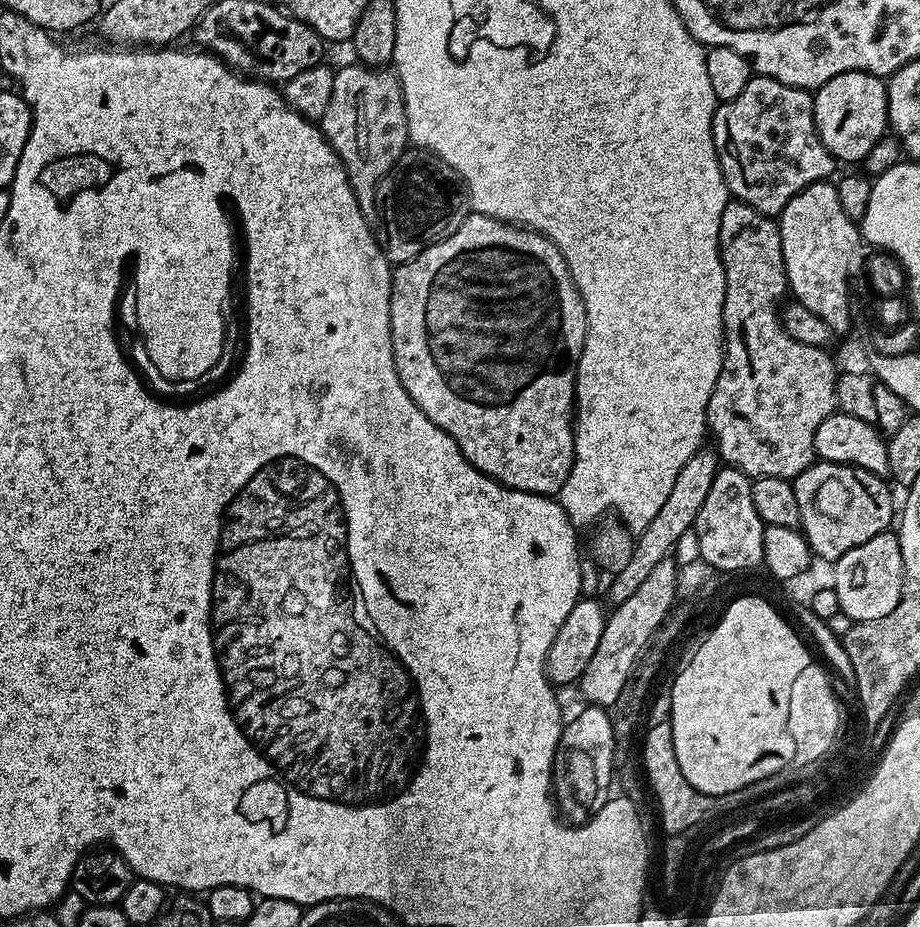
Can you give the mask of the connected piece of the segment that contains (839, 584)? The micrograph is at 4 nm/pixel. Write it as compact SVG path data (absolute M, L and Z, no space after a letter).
M895 531L883 532L870 538L870 542L862 542L862 546L854 546L854 550L846 550L842 558L835 560L834 568L834 587L840 611L853 622L886 618L886 614L898 606L900 595L903 594L904 563L900 553L900 537Z

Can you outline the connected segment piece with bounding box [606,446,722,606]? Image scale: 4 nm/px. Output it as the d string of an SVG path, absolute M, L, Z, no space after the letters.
M702 446L691 456L690 462L686 462L686 466L678 470L678 478L672 480L670 495L667 496L665 504L658 510L658 514L654 514L654 518L650 518L650 526L646 526L646 530L642 530L635 537L630 562L626 562L626 566L622 566L622 570L609 579L612 580L609 584L607 581L606 596L608 592L609 605L626 602L626 598L630 598L630 594L634 594L634 590L638 590L638 586L646 582L646 577L654 571L654 566L669 559L676 543L687 532L689 535L690 530L695 529L698 510L702 510L702 502L706 502L706 494L710 494L710 485L714 483L716 473L721 467L720 453L715 447Z

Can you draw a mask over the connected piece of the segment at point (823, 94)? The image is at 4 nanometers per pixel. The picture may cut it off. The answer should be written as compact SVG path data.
M847 72L830 78L830 82L815 89L812 113L820 140L837 161L848 164L863 162L866 154L889 131L888 89L885 81L868 72Z

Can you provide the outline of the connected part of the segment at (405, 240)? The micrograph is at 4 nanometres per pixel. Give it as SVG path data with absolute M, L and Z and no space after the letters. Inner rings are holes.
M408 150L398 158L396 165L384 175L378 186L374 231L389 264L399 266L422 254L422 250L442 242L442 238L450 238L450 234L454 234L454 230L462 226L462 222L469 214L468 194L459 174L450 166L446 166L446 162L442 162L442 158L438 158L432 152Z

